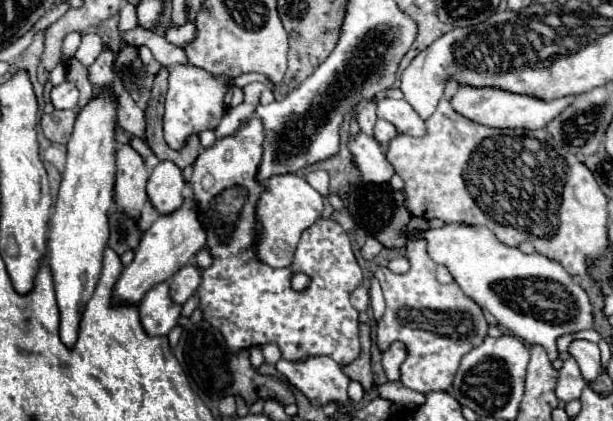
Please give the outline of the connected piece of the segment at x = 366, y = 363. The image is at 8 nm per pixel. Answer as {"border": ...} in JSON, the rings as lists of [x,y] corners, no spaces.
{"border":[[[361,322],[359,324],[361,330],[361,354],[359,358],[355,358],[351,364],[343,366],[343,372],[351,378],[361,382],[361,386],[365,390],[373,388],[373,370],[371,370],[371,328],[369,324]]]}

